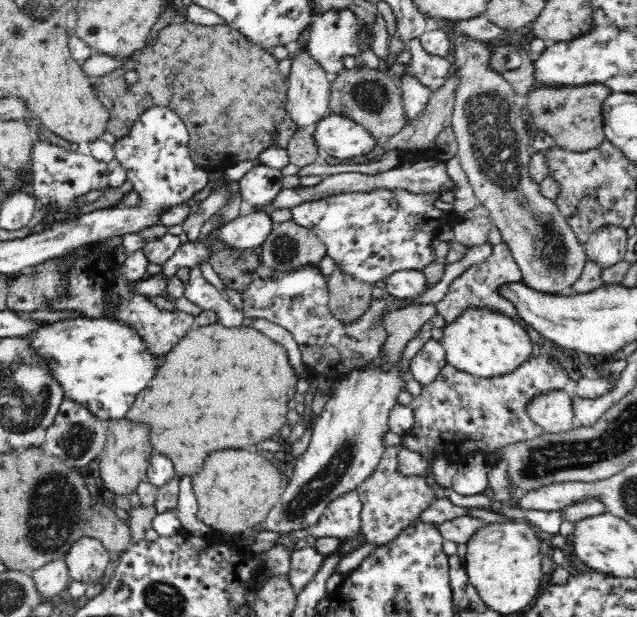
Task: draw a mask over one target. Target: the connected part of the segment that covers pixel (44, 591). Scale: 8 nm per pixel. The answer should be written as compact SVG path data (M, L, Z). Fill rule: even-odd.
M62 559L51 561L40 569L30 572L30 575L41 599L50 600L64 595L68 583L72 581Z

